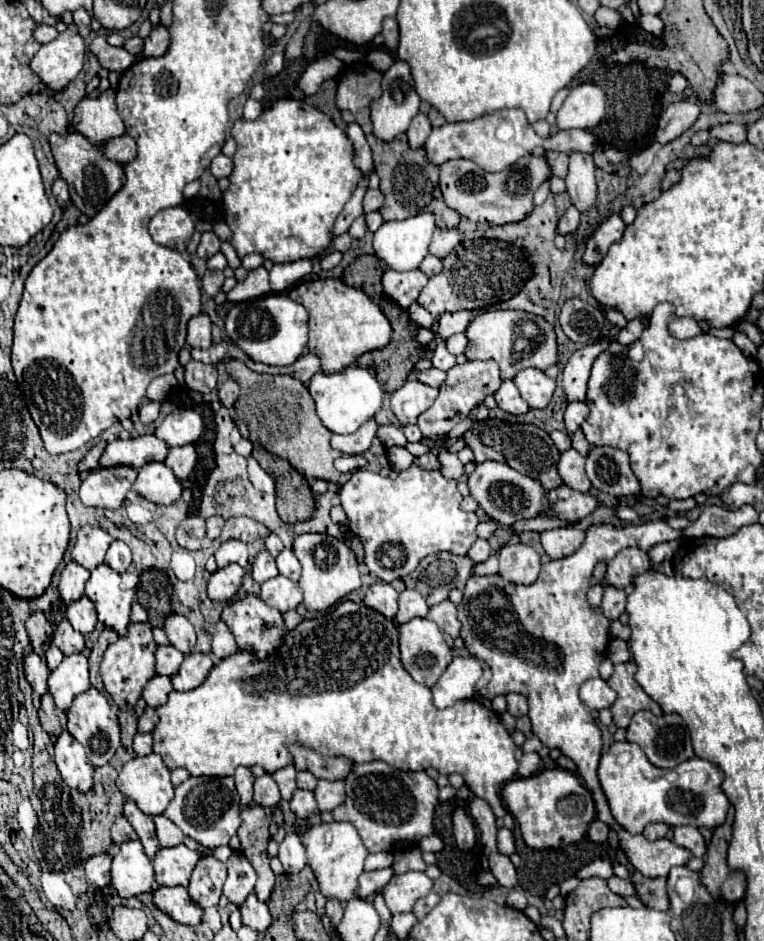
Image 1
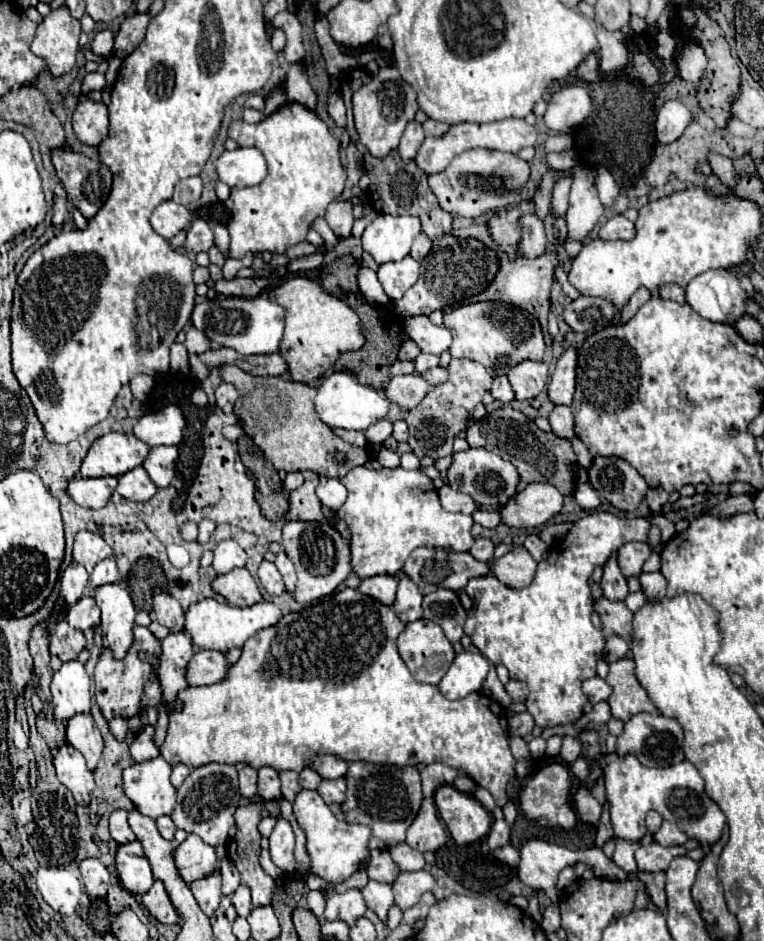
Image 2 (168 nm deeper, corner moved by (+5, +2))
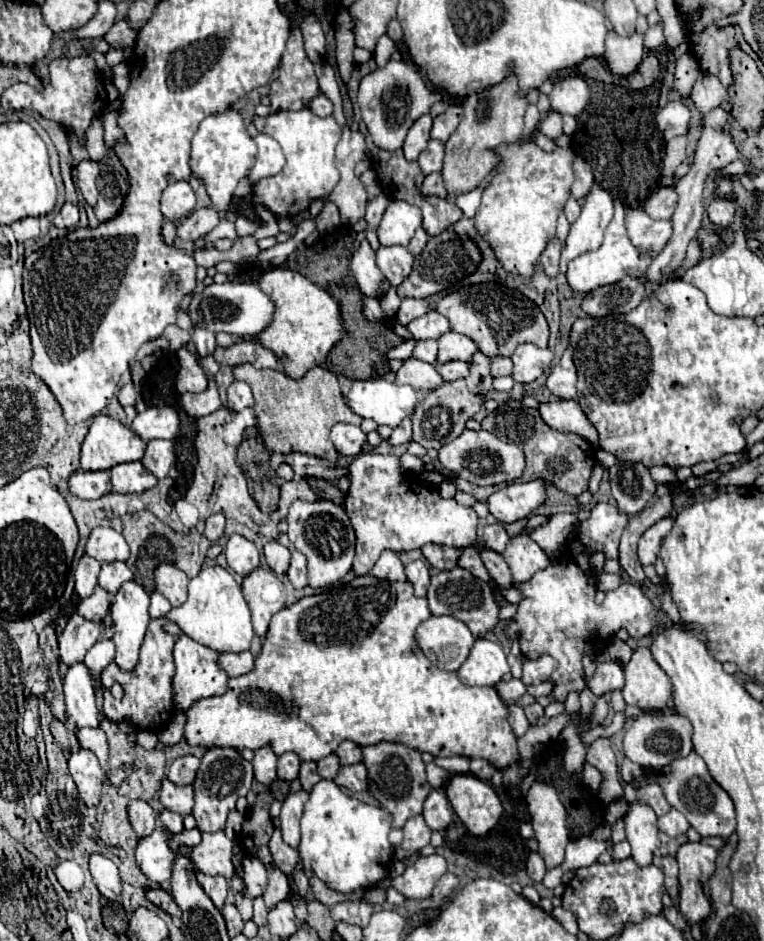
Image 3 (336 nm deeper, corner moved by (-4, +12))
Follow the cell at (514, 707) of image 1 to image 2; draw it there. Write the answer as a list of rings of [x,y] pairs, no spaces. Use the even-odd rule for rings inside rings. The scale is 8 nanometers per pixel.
[[[515,679],[507,681],[505,683],[505,691],[517,703],[525,703],[525,699],[527,699],[527,687],[525,687],[523,681],[515,681]]]

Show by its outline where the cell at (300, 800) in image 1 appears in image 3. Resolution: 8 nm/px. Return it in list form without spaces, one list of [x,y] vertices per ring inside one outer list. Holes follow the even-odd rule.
[[[322,779],[304,807],[300,863],[332,891],[348,895],[356,889],[372,889],[390,875],[394,857],[388,841],[390,829],[392,817],[386,809],[348,797],[334,781]]]

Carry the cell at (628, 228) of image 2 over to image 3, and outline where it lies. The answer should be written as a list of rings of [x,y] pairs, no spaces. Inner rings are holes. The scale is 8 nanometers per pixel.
[[[626,209],[626,229],[642,255],[656,257],[672,237],[672,221],[654,221],[642,209]]]

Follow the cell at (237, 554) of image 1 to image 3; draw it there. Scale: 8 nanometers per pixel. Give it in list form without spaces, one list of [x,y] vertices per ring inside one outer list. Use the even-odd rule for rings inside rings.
[[[232,535],[226,543],[226,559],[228,565],[242,577],[250,575],[260,567],[260,553],[252,541],[242,535]]]

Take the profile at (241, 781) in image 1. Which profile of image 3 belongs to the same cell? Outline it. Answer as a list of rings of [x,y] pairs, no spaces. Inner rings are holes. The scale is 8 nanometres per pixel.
[[[264,745],[262,749],[256,751],[252,765],[254,765],[254,775],[260,783],[270,785],[276,779],[276,761],[278,757],[270,749],[270,745]]]

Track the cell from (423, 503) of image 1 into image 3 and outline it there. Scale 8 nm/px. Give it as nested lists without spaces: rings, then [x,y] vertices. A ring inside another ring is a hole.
[[[360,453],[350,465],[350,489],[346,493],[346,513],[356,531],[354,575],[366,575],[384,549],[396,553],[420,549],[426,543],[466,547],[476,543],[478,515],[472,507],[462,507],[454,499],[442,499],[430,485],[420,485],[412,475],[404,475],[396,455]]]

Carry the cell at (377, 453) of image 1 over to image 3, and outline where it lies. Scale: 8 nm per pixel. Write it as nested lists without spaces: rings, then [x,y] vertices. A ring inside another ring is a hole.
[[[244,363],[234,367],[234,377],[252,387],[254,401],[256,401],[254,411],[258,417],[258,429],[268,451],[276,451],[282,455],[290,451],[300,451],[300,453],[308,453],[308,455],[334,463],[338,459],[338,453],[328,437],[332,425],[336,421],[356,423],[356,425],[362,423],[362,417],[358,417],[346,405],[338,377],[326,367],[314,367],[302,379],[296,381],[286,377],[282,371],[254,369],[250,363]]]

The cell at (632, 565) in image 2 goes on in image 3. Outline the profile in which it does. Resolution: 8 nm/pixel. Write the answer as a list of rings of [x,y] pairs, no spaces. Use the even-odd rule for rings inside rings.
[[[666,517],[644,531],[644,535],[640,537],[640,543],[638,543],[638,559],[642,565],[654,565],[660,545],[662,545],[662,539],[672,529],[672,525],[674,525],[674,521],[670,517]]]

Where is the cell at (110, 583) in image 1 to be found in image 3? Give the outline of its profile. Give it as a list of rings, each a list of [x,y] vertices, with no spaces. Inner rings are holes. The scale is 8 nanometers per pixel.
[[[128,581],[120,587],[110,607],[114,621],[112,643],[116,645],[116,665],[122,671],[132,671],[138,663],[138,651],[150,621],[150,597],[142,585]]]

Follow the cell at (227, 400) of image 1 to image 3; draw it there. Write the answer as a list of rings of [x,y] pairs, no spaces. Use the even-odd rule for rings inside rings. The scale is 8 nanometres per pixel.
[[[234,381],[228,387],[228,409],[238,413],[238,411],[242,411],[246,407],[252,407],[252,405],[254,405],[254,397],[252,397],[250,385],[246,385],[242,381]]]

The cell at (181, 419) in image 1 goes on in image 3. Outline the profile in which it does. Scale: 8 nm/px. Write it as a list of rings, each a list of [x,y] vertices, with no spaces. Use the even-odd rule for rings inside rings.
[[[150,407],[144,413],[138,413],[130,425],[142,441],[152,439],[174,439],[178,433],[178,413],[174,407]]]

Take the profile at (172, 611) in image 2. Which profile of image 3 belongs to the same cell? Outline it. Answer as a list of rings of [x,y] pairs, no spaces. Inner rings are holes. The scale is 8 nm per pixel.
[[[160,563],[154,569],[156,591],[162,593],[174,607],[182,605],[188,597],[188,577],[172,563]]]

